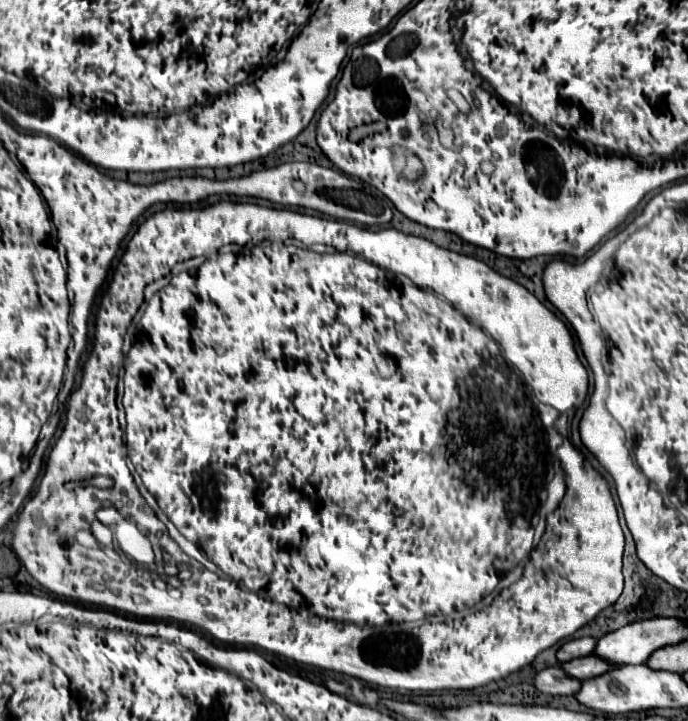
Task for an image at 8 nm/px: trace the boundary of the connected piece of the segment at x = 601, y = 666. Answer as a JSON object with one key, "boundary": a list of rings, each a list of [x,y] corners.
{"boundary":[[[585,655],[585,657],[577,657],[577,659],[571,659],[571,661],[565,661],[565,663],[559,663],[559,667],[573,679],[579,679],[579,681],[585,681],[585,679],[593,679],[597,675],[603,675],[605,671],[613,669],[613,665],[593,657],[593,655]]]}

